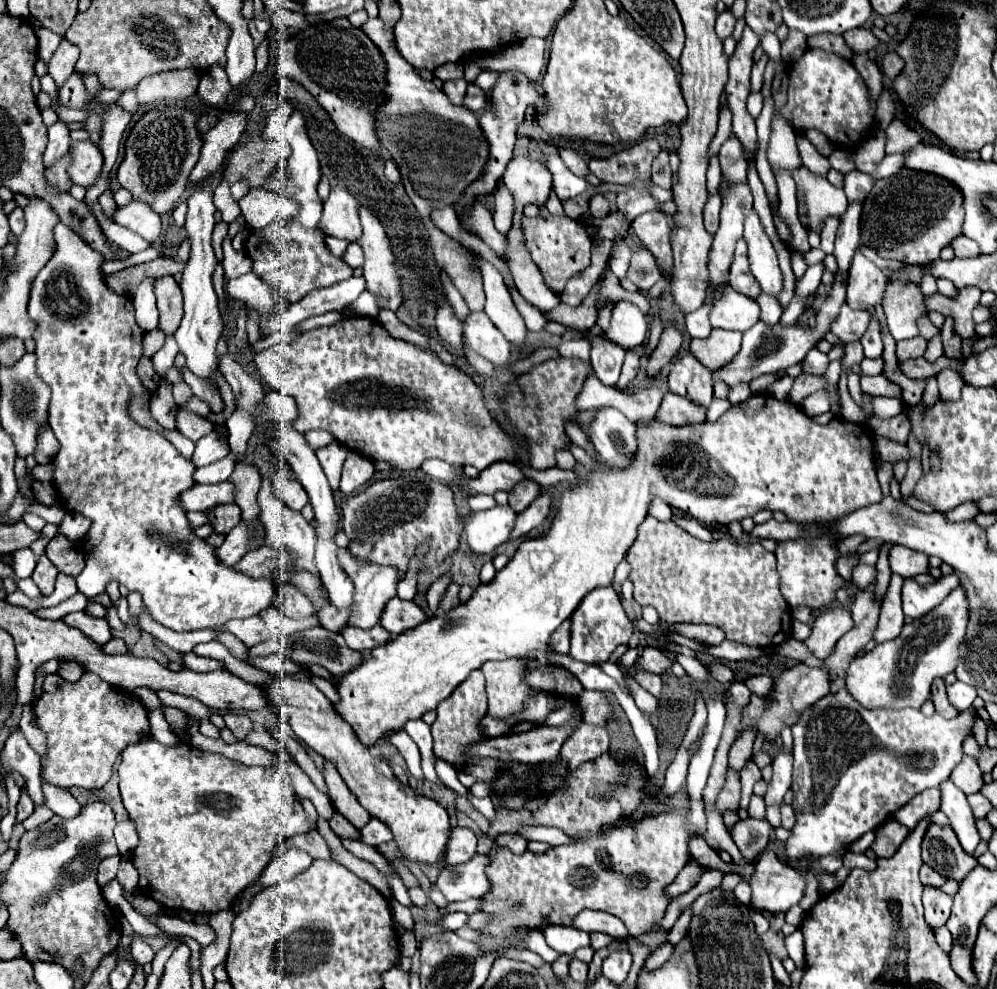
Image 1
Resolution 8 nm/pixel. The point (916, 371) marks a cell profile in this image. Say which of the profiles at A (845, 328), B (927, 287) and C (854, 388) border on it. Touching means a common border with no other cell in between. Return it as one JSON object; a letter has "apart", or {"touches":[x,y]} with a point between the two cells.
{"A":"apart","B":"apart","C":"apart"}

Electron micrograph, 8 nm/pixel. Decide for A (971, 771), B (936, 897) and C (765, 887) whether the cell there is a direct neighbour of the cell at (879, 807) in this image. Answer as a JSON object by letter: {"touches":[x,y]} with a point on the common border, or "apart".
{"A":{"touches":[955,765]},"B":"apart","C":{"touches":[786,862]}}

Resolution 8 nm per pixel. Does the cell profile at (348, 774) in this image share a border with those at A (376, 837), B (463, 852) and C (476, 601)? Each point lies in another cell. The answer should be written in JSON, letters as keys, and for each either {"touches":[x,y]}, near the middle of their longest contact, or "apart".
{"A":{"touches":[386,825]},"B":{"touches":[446,849]},"C":{"touches":[351,727]}}

